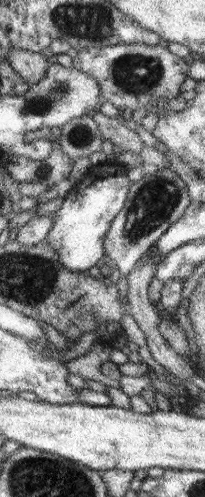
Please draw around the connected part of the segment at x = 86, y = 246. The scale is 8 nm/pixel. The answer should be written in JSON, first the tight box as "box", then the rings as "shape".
{"box":[44,162,131,272],"shape":[[[105,162],[92,165],[86,176],[73,185],[60,209],[53,213],[52,228],[44,242],[57,253],[61,265],[74,272],[88,272],[94,265],[105,265],[104,237],[115,216],[123,209],[131,184],[125,167]]]}

